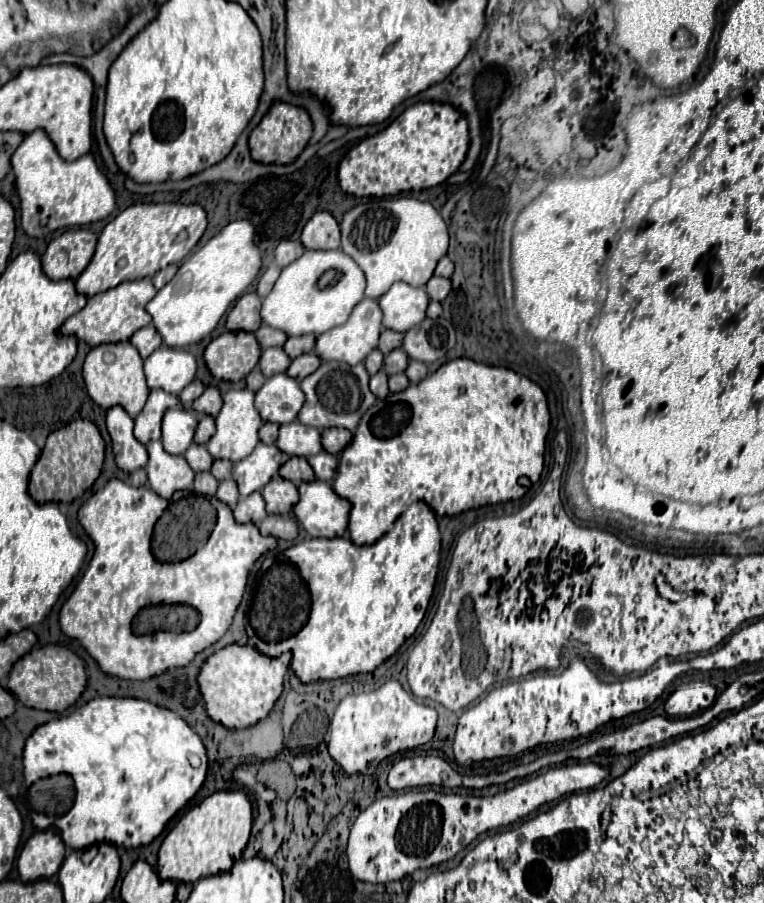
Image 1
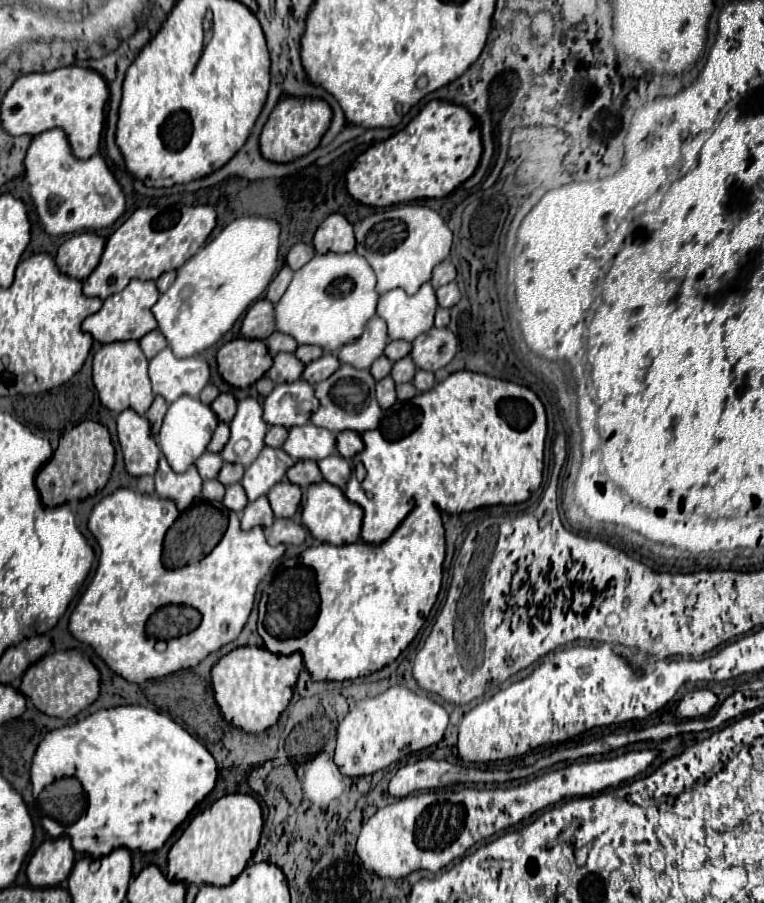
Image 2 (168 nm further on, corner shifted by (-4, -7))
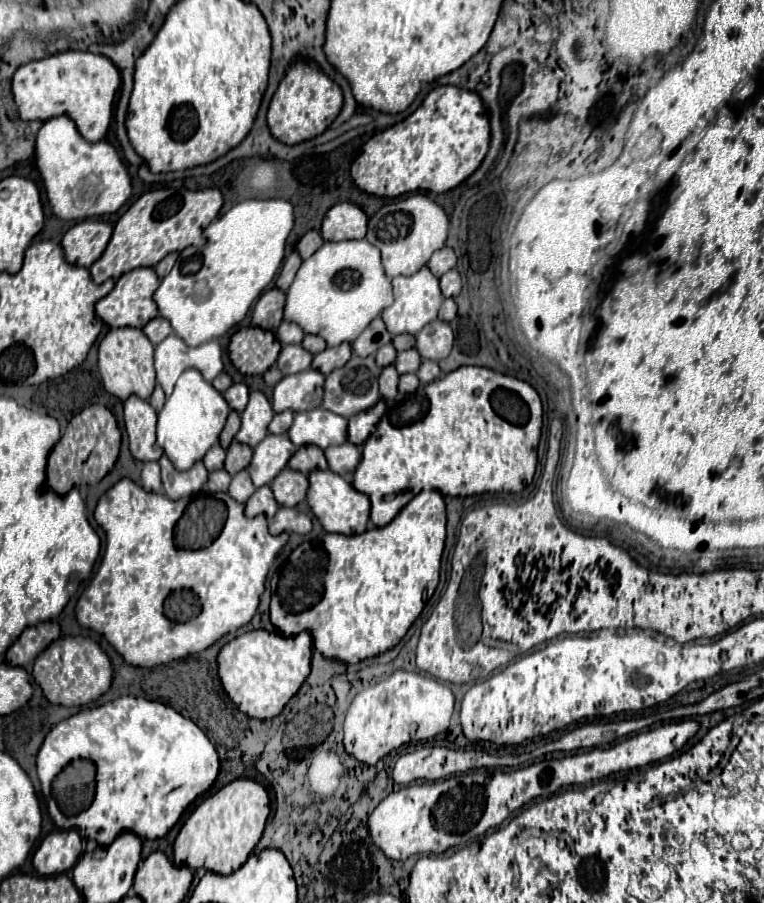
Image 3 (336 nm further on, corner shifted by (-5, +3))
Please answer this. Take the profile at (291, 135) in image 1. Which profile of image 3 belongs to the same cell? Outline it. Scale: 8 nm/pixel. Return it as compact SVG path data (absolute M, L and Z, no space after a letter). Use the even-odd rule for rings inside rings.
M297 59L285 73L277 93L271 99L267 125L275 139L279 139L285 145L295 145L321 135L335 121L341 107L343 107L341 87L335 81L331 81L315 61Z

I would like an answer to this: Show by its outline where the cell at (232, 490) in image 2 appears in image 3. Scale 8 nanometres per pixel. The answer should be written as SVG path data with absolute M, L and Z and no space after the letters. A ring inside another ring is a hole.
M241 471L233 477L231 485L229 485L229 495L239 501L239 503L245 503L251 495L255 493L255 485L251 483L251 477L247 471Z

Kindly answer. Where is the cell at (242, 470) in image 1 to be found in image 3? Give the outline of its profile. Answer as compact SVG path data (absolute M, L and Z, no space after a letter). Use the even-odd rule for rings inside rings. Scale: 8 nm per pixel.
M267 435L255 449L253 459L247 467L253 485L269 485L281 469L287 467L287 461L297 451L297 447L289 441L287 435Z

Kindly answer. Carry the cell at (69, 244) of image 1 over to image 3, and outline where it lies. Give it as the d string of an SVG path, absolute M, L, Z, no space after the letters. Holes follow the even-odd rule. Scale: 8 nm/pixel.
M87 219L73 225L63 235L63 241L61 241L67 261L71 265L91 267L105 251L111 239L111 233L113 233L113 225L107 221Z

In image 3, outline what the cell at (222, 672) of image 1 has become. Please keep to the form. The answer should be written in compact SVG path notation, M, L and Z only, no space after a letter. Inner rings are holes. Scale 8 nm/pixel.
M263 629L243 633L219 651L217 663L223 689L245 715L255 719L273 719L307 679L311 671L311 647L313 639L309 631L301 631L293 637Z

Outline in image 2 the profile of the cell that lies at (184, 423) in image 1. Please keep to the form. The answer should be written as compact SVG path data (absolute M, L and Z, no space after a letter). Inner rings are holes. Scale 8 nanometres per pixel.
M180 397L176 403L172 403L168 407L168 413L164 417L162 429L160 429L160 447L162 453L166 455L170 467L176 473L184 473L204 451L208 445L208 439L212 437L212 431L216 429L218 419L212 413L212 409L204 403L200 403L200 399L194 397Z

